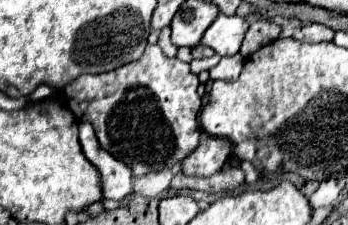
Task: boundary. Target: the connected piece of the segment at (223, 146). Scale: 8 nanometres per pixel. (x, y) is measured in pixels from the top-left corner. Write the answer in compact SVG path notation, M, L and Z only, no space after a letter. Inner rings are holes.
M202 135L200 145L188 157L184 157L180 167L188 175L208 177L222 169L222 165L230 157L230 153L232 153L232 143L228 139Z

